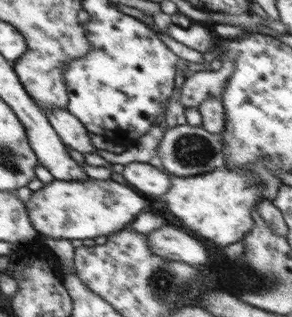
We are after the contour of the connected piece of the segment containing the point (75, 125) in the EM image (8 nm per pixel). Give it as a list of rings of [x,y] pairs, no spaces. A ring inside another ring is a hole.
[[[51,108],[45,111],[49,123],[61,138],[61,141],[69,148],[73,148],[83,155],[93,152],[97,148],[93,145],[89,131],[85,126],[66,108]]]

